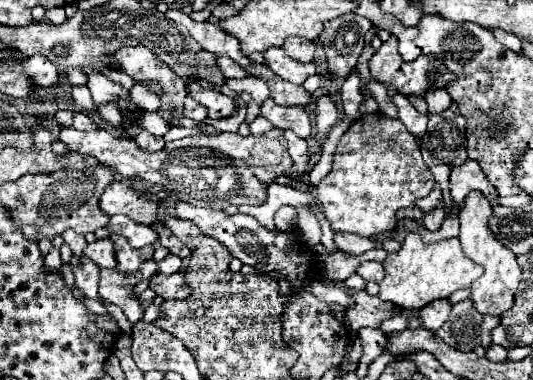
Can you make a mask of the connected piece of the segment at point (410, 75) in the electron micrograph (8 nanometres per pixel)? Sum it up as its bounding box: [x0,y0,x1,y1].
[369,36,455,96]

